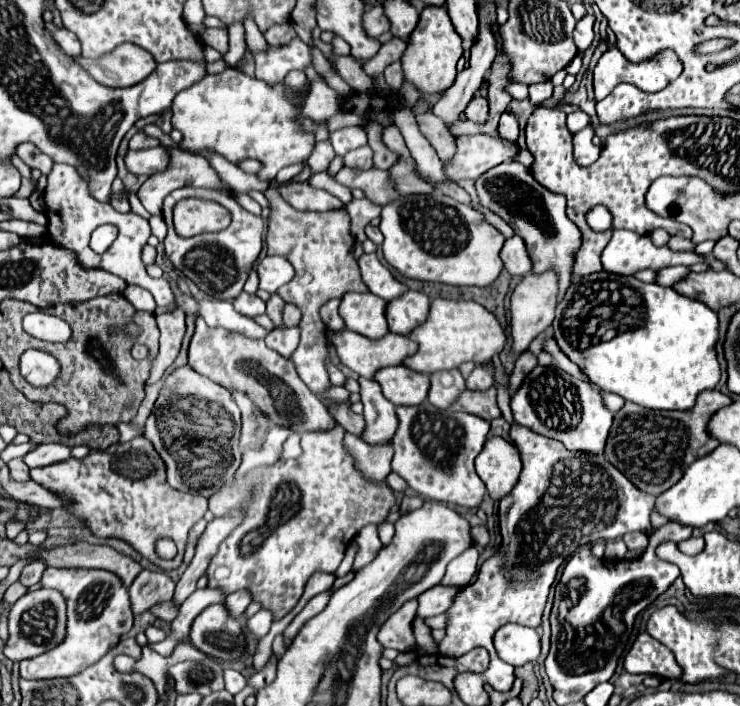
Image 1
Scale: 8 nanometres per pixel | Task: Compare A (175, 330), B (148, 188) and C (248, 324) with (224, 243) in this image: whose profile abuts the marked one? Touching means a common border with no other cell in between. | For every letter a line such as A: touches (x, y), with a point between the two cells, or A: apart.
A: apart
B: touches (191, 186)
C: touches (219, 299)

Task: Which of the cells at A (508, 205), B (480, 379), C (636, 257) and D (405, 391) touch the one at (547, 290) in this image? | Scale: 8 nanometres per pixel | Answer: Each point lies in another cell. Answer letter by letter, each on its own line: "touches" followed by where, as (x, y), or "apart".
A: touches (556, 277)
B: apart
C: apart
D: apart

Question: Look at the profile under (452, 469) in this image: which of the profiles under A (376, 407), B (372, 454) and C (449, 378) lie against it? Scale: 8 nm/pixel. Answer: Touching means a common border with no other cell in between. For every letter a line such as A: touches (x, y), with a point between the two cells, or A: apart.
A: touches (397, 424)
B: touches (392, 456)
C: touches (436, 406)

